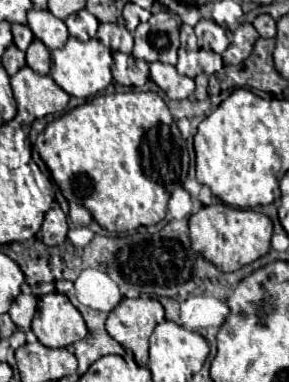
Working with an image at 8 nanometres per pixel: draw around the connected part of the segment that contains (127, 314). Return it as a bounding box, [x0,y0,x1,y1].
[107,299,165,365]

